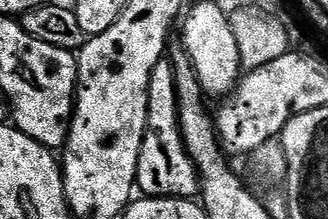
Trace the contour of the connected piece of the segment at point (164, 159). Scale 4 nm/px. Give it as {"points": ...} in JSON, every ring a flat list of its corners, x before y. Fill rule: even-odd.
{"points":[[162,59,150,75,148,128,138,158,136,188,148,198,192,198,200,191,200,175,184,145,176,105,176,79,172,65]]}

